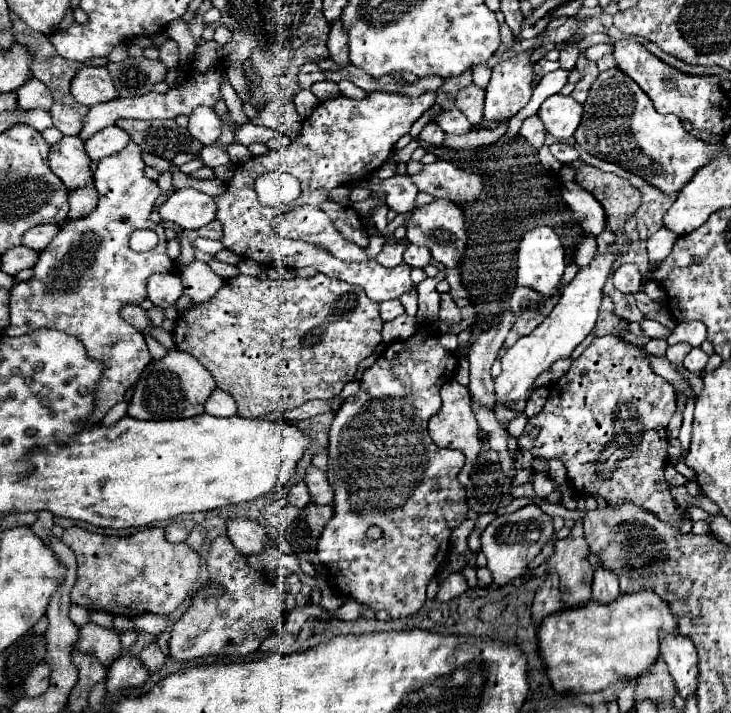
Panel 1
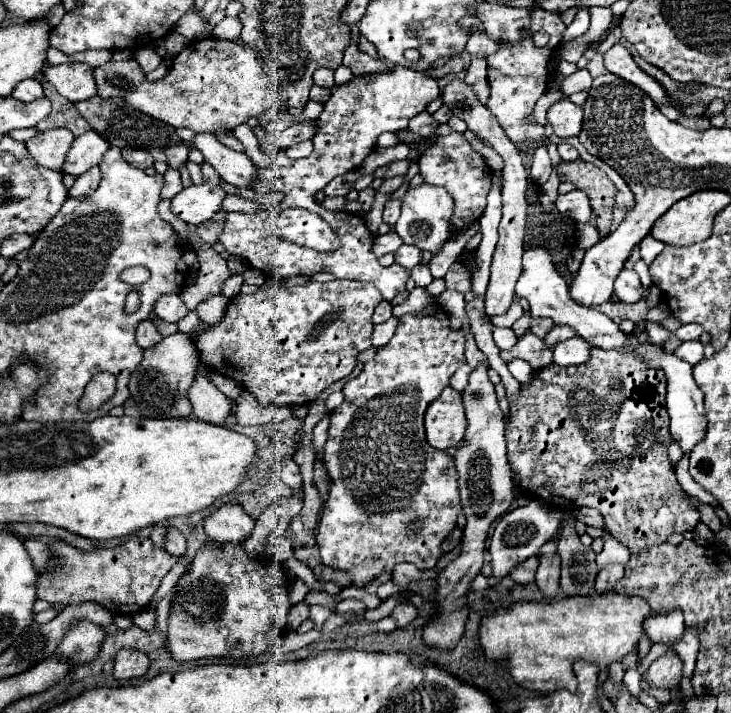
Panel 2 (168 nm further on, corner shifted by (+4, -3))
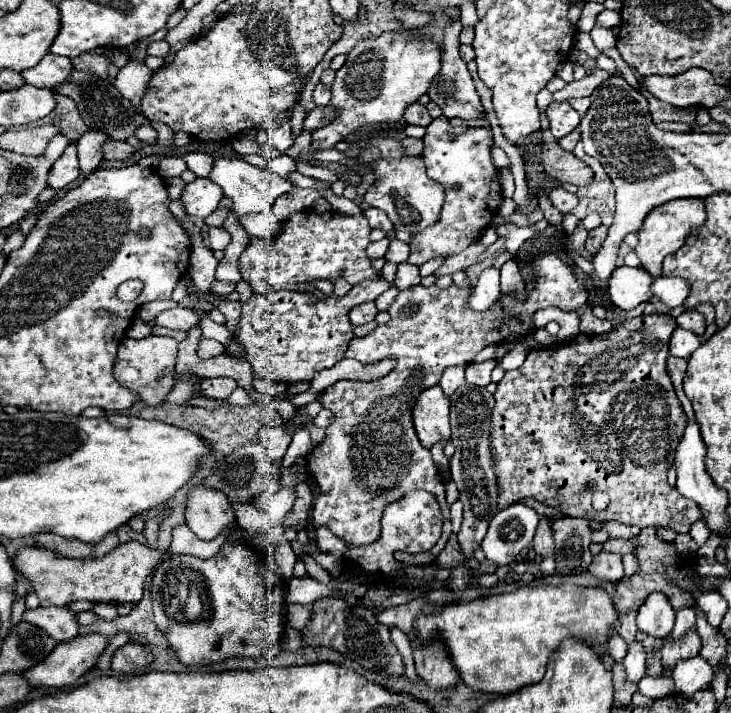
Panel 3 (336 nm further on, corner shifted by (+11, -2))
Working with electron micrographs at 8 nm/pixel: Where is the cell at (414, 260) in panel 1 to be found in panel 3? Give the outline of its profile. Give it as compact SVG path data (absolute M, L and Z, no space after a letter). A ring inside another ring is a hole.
M392 238L390 240L390 246L388 246L388 252L386 252L386 260L388 262L394 262L394 264L400 264L400 262L406 262L410 256L410 246L398 238Z

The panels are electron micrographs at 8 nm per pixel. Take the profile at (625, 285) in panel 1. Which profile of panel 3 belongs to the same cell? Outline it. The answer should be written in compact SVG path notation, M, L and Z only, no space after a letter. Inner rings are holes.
M620 266L610 276L610 300L620 310L634 310L638 304L648 302L652 298L652 282L654 278L642 268Z

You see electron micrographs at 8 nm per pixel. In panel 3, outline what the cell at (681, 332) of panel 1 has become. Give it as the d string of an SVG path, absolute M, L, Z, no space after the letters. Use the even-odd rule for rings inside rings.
M698 310L684 312L684 314L680 314L676 320L678 320L678 326L682 326L682 328L686 328L686 330L692 330L692 332L698 334L698 336L702 336L704 330L706 330L706 320L704 320L704 316L702 316Z

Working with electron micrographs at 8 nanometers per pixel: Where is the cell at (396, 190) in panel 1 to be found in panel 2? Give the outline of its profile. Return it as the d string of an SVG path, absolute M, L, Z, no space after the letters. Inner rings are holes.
M389 199L385 203L385 209L383 209L383 221L393 227L399 219L399 213L401 213L401 201L399 199Z

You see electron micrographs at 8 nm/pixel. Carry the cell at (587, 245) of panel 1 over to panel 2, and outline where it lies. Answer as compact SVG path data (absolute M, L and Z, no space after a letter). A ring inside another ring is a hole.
M581 225L579 227L579 249L587 251L589 247L599 243L599 231L593 225Z

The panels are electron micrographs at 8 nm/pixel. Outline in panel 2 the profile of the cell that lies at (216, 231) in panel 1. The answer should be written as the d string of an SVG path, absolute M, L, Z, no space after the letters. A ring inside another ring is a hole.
M217 211L209 221L197 225L197 237L209 245L217 243L219 235L221 235L221 229L223 229L223 219L225 219L225 211Z

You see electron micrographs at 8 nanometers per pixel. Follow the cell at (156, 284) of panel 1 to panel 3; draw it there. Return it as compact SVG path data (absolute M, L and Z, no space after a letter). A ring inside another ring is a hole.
M174 308L174 310L166 310L166 312L160 312L158 318L156 318L156 324L158 326L164 326L164 328L172 328L172 330L192 330L194 326L200 324L200 318L194 310L188 310L188 308Z

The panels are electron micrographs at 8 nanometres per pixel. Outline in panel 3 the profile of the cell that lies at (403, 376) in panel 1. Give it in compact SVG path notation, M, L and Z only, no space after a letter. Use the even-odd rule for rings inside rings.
M546 254L546 256L532 256L528 258L528 262L534 266L534 274L536 274L536 286L534 290L526 290L522 296L516 294L500 294L500 298L496 302L492 302L492 306L484 312L474 312L468 308L468 298L472 294L472 286L460 288L456 284L452 284L446 290L440 290L438 286L412 286L408 290L402 290L396 300L392 302L392 306L388 308L390 314L390 322L378 326L374 332L370 332L368 336L362 338L352 338L348 346L356 348L358 346L358 356L364 356L364 352L360 352L360 346L382 346L382 356L392 354L398 358L396 370L382 378L382 380L374 380L374 382L354 382L354 380L338 380L336 384L332 384L328 390L324 390L318 396L318 402L334 412L334 422L326 428L326 438L306 456L306 464L308 464L308 472L316 478L318 482L318 498L314 502L314 526L326 526L330 528L338 538L354 544L354 546L366 546L372 544L380 538L380 518L382 518L382 510L388 502L394 502L398 498L402 498L406 492L416 490L416 488L424 488L432 494L436 494L440 506L442 506L442 514L444 514L444 532L442 538L438 540L438 544L424 554L396 554L394 558L398 562L406 562L406 564L428 564L432 562L446 546L452 528L450 528L450 504L444 498L444 482L442 476L438 474L438 468L434 466L432 454L430 450L426 450L418 436L416 430L412 426L412 408L416 402L416 396L430 388L436 386L440 382L442 372L448 366L466 366L482 348L490 346L490 344L502 344L508 336L526 336L534 330L534 322L532 316L538 308L544 306L558 306L564 312L572 312L578 310L580 306L584 306L588 302L588 290L582 282L576 280L574 272L554 254ZM408 302L416 302L418 310L414 312L414 316L404 316L402 310Z

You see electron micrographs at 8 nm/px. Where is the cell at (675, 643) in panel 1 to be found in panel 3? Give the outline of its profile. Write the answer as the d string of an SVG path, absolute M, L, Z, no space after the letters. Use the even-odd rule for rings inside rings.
M652 594L638 610L638 628L654 638L666 638L674 628L676 612L664 594Z

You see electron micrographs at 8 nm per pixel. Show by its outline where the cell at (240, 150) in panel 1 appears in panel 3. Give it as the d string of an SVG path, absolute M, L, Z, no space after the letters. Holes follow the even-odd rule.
M218 158L214 162L212 172L210 172L210 180L216 182L224 190L224 194L228 198L232 198L232 202L234 202L232 204L232 212L234 212L234 216L236 216L238 222L244 216L248 216L248 214L258 214L258 212L272 210L274 200L280 194L284 194L284 192L288 192L288 190L294 188L292 182L276 176L274 172L260 170L260 168L256 168L256 166L252 166L252 164L244 162L244 160L238 160L238 158Z

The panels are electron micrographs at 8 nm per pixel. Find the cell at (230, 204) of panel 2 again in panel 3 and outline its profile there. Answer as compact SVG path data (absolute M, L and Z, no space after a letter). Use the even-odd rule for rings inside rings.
M250 214L242 218L242 226L250 236L256 238L272 238L276 236L276 228L280 228L280 222L274 214Z

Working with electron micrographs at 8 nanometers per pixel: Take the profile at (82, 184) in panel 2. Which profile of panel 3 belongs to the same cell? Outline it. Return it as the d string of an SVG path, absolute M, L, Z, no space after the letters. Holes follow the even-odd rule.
M88 130L84 132L84 136L76 142L78 146L78 160L80 160L80 170L88 176L92 174L100 160L102 160L102 144L108 136L104 136L104 132L96 132L96 130Z

